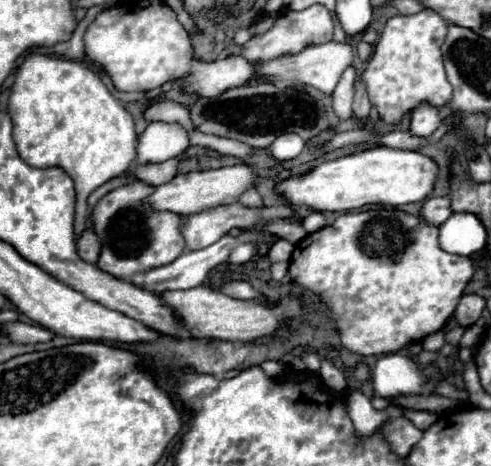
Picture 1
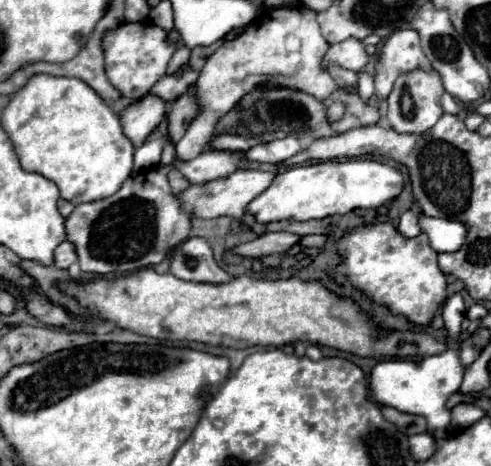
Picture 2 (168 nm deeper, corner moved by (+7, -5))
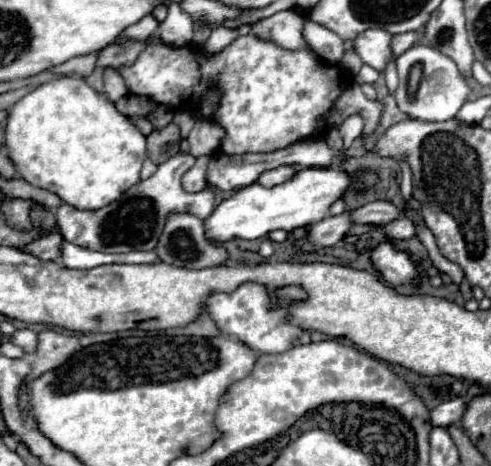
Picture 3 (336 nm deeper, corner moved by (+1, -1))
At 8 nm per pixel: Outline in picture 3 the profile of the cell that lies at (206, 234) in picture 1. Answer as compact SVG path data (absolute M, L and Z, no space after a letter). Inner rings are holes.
M374 201L374 203L366 203L358 209L354 209L350 213L350 221L354 225L366 225L366 223L372 223L372 225L384 225L384 223L390 223L394 219L398 219L402 215L402 211L398 207L394 207L392 203L388 201Z

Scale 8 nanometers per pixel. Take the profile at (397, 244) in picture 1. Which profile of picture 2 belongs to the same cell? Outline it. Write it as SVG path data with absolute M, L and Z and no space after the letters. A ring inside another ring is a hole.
M390 223L366 225L366 227L354 229L346 239L342 239L338 243L338 251L344 257L344 261L334 269L336 281L338 283L346 283L346 281L352 283L354 287L358 287L366 295L370 295L376 303L386 305L392 313L408 317L410 323L428 325L432 321L436 309L446 301L446 279L438 267L436 251L430 247L426 233L420 233L414 239L406 239Z

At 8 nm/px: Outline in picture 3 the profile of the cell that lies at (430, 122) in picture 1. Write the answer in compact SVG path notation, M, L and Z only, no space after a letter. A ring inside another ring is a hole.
M414 45L410 47L406 53L402 53L396 59L396 67L398 67L398 89L394 91L398 109L402 113L406 113L410 119L420 119L420 121L446 121L456 117L456 113L460 111L460 107L466 103L466 97L470 93L468 81L458 73L454 61L450 61L450 57L446 57L444 53L438 53L438 49L430 47L430 45ZM418 65L422 71L422 79L418 83L418 91L414 97L408 95L408 75L410 69Z

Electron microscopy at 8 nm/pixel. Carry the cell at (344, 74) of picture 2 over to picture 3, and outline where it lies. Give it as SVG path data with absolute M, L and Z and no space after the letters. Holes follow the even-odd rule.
M306 19L304 37L318 57L322 57L326 63L340 65L346 45L336 33L330 33L330 29L322 29L322 25Z

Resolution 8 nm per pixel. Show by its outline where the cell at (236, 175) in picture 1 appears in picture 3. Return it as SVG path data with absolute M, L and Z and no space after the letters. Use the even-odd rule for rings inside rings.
M282 165L282 167L268 169L268 171L260 173L260 177L256 179L256 183L262 185L262 187L274 187L274 185L280 185L282 181L288 181L292 175L294 175L294 169Z

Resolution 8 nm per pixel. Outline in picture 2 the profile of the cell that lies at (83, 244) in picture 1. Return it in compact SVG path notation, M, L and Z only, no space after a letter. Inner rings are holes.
M62 241L62 243L56 247L56 253L54 253L54 267L68 269L72 263L76 263L74 245L68 243L68 241Z

